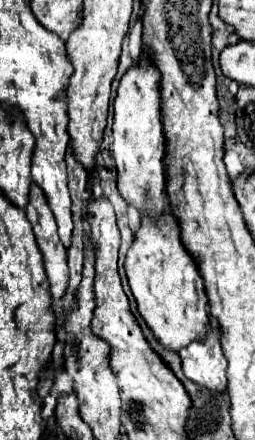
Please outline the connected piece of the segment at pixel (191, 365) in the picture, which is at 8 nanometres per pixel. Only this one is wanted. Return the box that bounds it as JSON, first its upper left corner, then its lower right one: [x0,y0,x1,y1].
[182,327,226,393]

